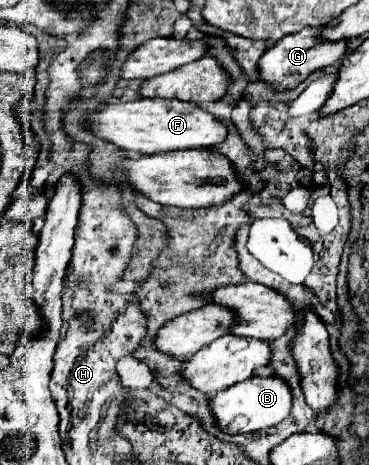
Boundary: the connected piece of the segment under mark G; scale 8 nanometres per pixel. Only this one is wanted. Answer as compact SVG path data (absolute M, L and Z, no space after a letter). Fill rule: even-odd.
M304 28L304 30L300 30L300 32L292 34L292 36L284 36L270 50L266 50L262 54L262 58L258 60L260 80L266 82L268 86L272 86L278 92L294 90L312 72L324 70L326 66L332 66L332 64L336 64L336 62L340 62L344 58L346 42L344 44L316 44L316 40L312 40L312 32L316 32L316 28Z

